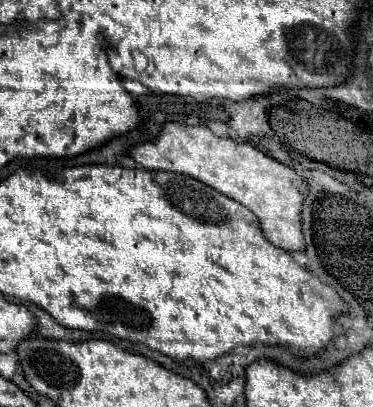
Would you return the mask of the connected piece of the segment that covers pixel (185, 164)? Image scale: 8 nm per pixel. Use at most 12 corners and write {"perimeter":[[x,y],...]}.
{"perimeter":[[164,122],[128,148],[146,170],[188,174],[304,250],[306,182],[248,142]]}

